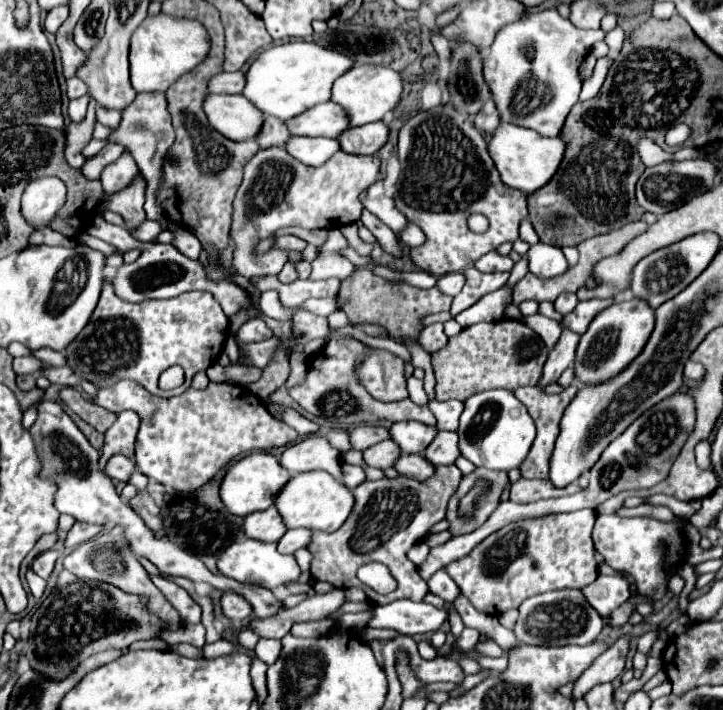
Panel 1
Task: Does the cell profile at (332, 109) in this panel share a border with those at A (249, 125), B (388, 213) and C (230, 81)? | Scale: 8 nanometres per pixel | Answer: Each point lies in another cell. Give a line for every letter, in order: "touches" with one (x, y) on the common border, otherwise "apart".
A: apart
B: apart
C: apart

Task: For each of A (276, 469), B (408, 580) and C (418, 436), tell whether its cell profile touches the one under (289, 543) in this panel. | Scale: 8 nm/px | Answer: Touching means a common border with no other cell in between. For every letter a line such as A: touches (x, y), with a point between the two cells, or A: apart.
A: apart
B: touches (310, 540)
C: apart

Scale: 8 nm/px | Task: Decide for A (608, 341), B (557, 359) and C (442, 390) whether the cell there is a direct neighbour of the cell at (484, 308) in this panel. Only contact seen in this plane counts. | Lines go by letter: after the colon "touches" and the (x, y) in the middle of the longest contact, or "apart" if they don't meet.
A: apart
B: apart
C: touches (483, 322)

